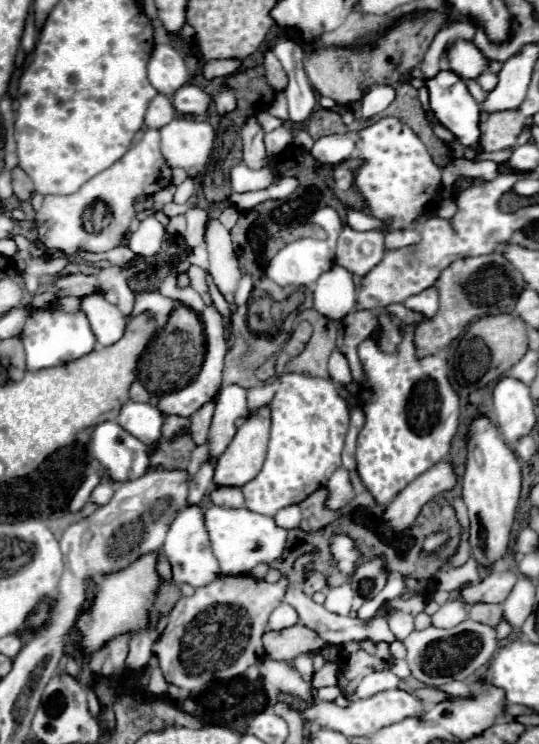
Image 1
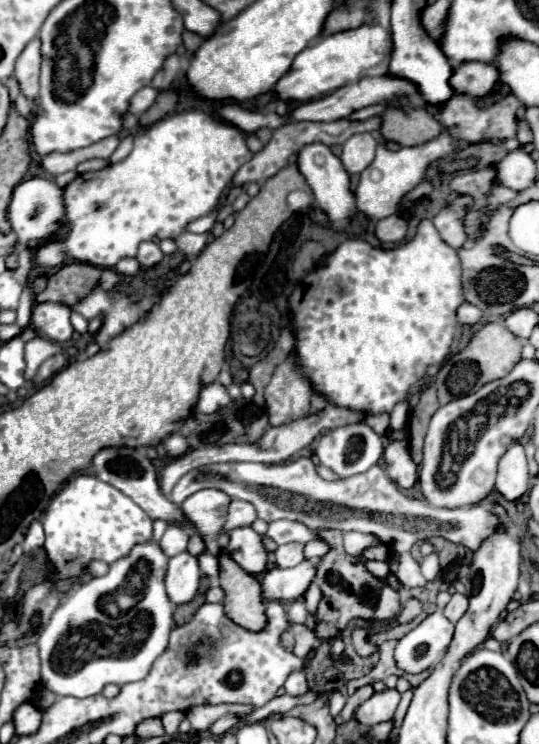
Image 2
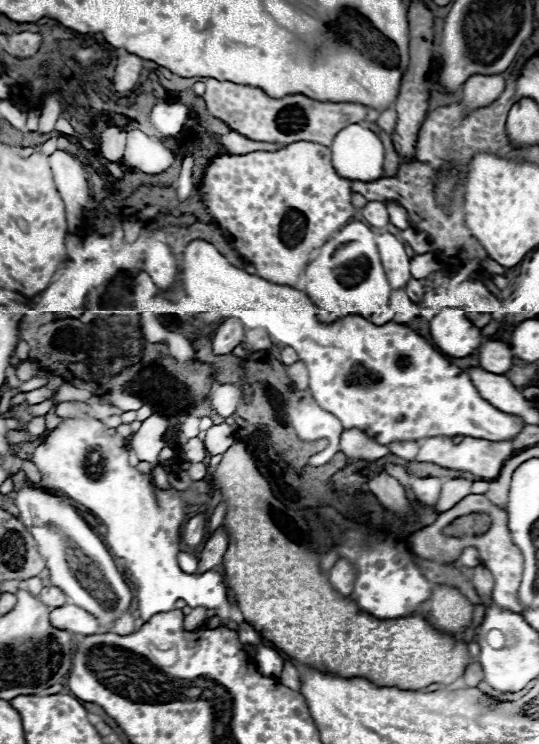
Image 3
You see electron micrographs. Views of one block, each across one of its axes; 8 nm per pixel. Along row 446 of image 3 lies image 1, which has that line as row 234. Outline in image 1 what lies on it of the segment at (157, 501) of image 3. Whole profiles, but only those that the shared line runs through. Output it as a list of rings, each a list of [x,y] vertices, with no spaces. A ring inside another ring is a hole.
[[[146,130],[142,140],[132,146],[120,160],[116,160],[110,168],[102,170],[100,174],[92,176],[78,192],[74,194],[68,194],[68,196],[44,196],[44,202],[42,202],[42,208],[38,210],[38,242],[48,250],[48,252],[62,252],[66,254],[68,258],[70,256],[76,256],[80,250],[82,252],[108,252],[116,246],[122,244],[122,240],[126,238],[126,232],[128,232],[128,226],[132,222],[132,218],[136,216],[136,210],[134,210],[134,202],[138,198],[144,198],[144,196],[152,196],[156,194],[158,190],[170,186],[172,182],[172,170],[170,166],[166,164],[162,152],[160,152],[160,132],[158,130]],[[98,208],[104,208],[104,218],[98,218],[96,222],[90,222],[92,218],[92,212],[98,210]]]

